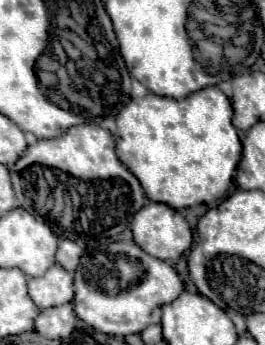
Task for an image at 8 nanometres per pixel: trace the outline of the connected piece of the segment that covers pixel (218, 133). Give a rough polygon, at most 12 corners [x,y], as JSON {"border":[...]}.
{"border":[[218,87],[118,113],[116,155],[172,209],[228,193],[242,145]]}

